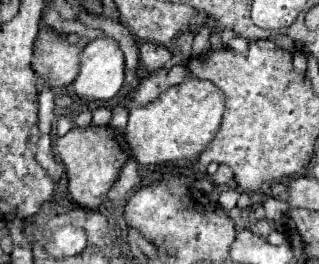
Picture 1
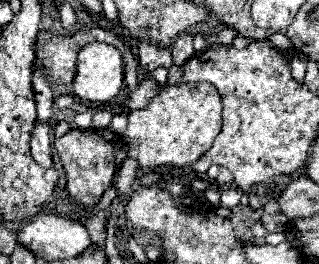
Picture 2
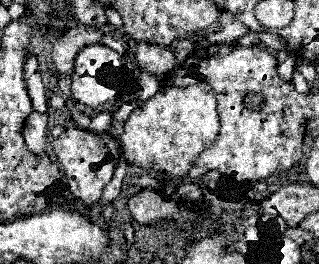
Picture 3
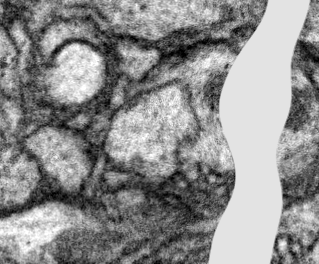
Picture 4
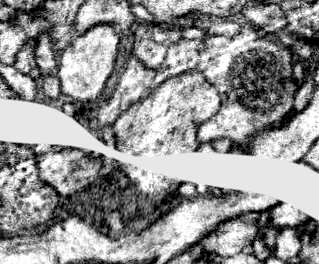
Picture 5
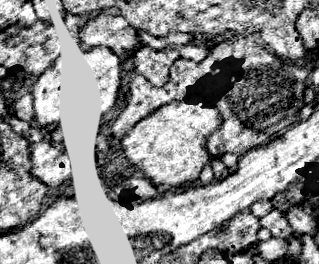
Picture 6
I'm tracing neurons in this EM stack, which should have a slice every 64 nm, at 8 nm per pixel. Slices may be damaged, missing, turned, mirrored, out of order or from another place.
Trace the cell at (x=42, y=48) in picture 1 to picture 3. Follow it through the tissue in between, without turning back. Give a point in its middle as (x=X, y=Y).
(x=75, y=39)

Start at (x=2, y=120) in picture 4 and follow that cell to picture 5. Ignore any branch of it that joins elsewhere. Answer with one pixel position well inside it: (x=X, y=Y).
(x=21, y=83)

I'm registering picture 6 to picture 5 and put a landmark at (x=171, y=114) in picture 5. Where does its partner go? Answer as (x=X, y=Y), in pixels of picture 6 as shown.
(x=183, y=128)

